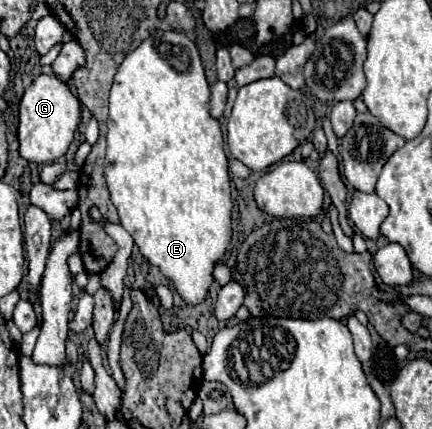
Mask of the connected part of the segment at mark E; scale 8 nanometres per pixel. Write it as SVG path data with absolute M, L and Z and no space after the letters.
M157 30L147 40L143 40L137 50L133 50L131 54L125 56L125 60L117 68L115 82L111 86L107 128L109 128L109 132L107 132L105 180L107 180L109 194L111 194L111 202L115 204L117 212L119 212L121 226L133 236L133 240L139 246L141 254L151 264L159 266L159 270L173 282L175 290L181 294L181 298L187 304L203 302L205 296L207 296L207 290L209 290L209 286L213 282L213 276L211 276L213 266L215 266L217 260L223 258L223 254L225 254L225 250L229 246L229 240L231 240L231 208L233 208L233 202L231 202L231 186L229 186L229 174L227 174L227 156L225 156L225 150L223 150L223 134L221 134L219 122L209 116L209 84L205 80L199 50L197 50L195 42L185 36L185 32Z

